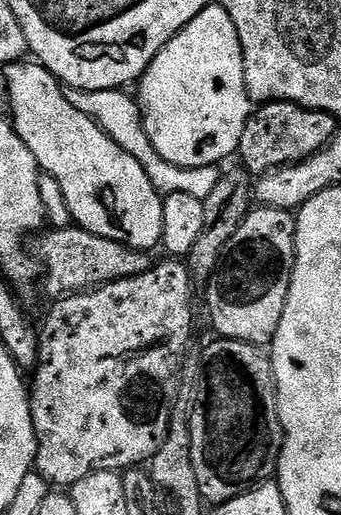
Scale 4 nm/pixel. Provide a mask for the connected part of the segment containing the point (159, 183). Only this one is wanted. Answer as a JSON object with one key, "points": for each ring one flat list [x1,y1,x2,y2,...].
{"points":[[122,89,112,91,71,90,68,98,73,107,80,109,80,113,87,115,101,131,108,137,112,137,112,141,116,141,116,145,120,145,120,149,124,149,132,157,136,157,136,161,148,173,154,188,163,196,172,193,188,193,191,197,205,201,208,193,212,193,212,189,216,189,220,178,219,168,188,169,164,161,160,157,160,153,156,153,156,149,152,149,152,143,148,141,148,135,142,125,142,108,138,106,137,98,133,94,125,95,126,93]]}

